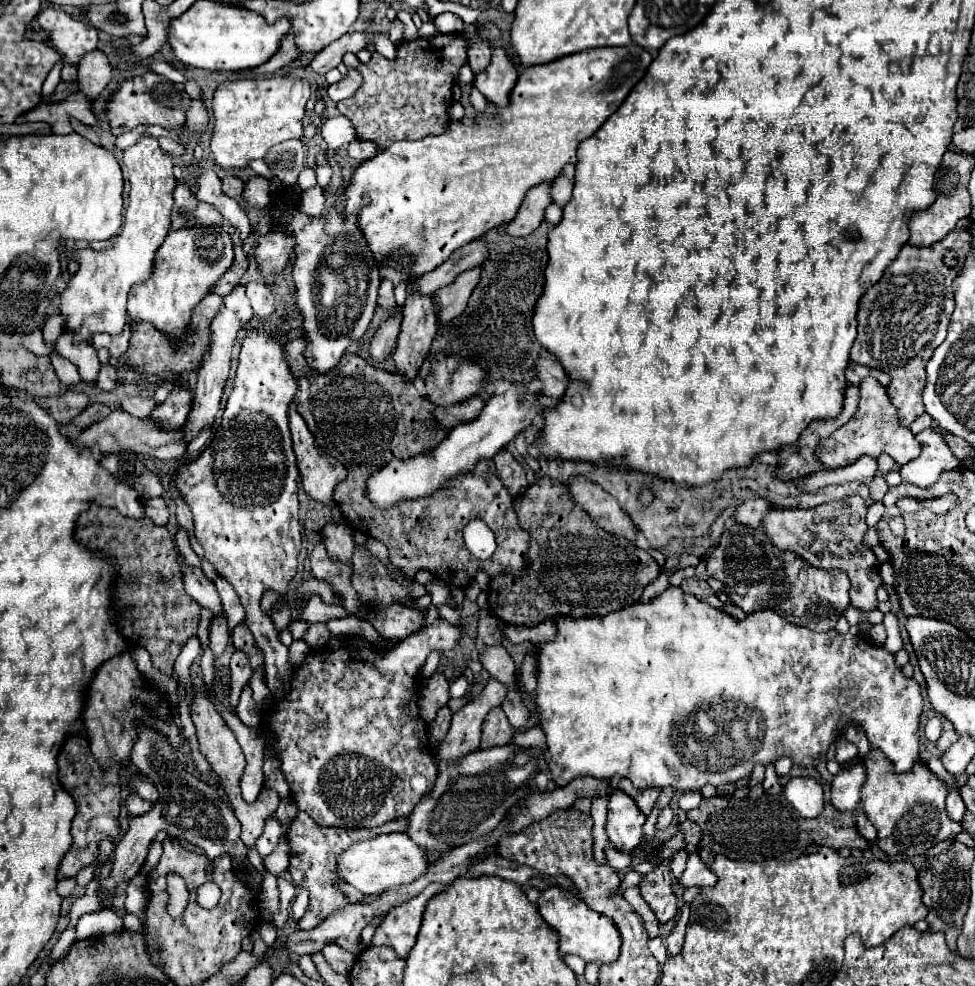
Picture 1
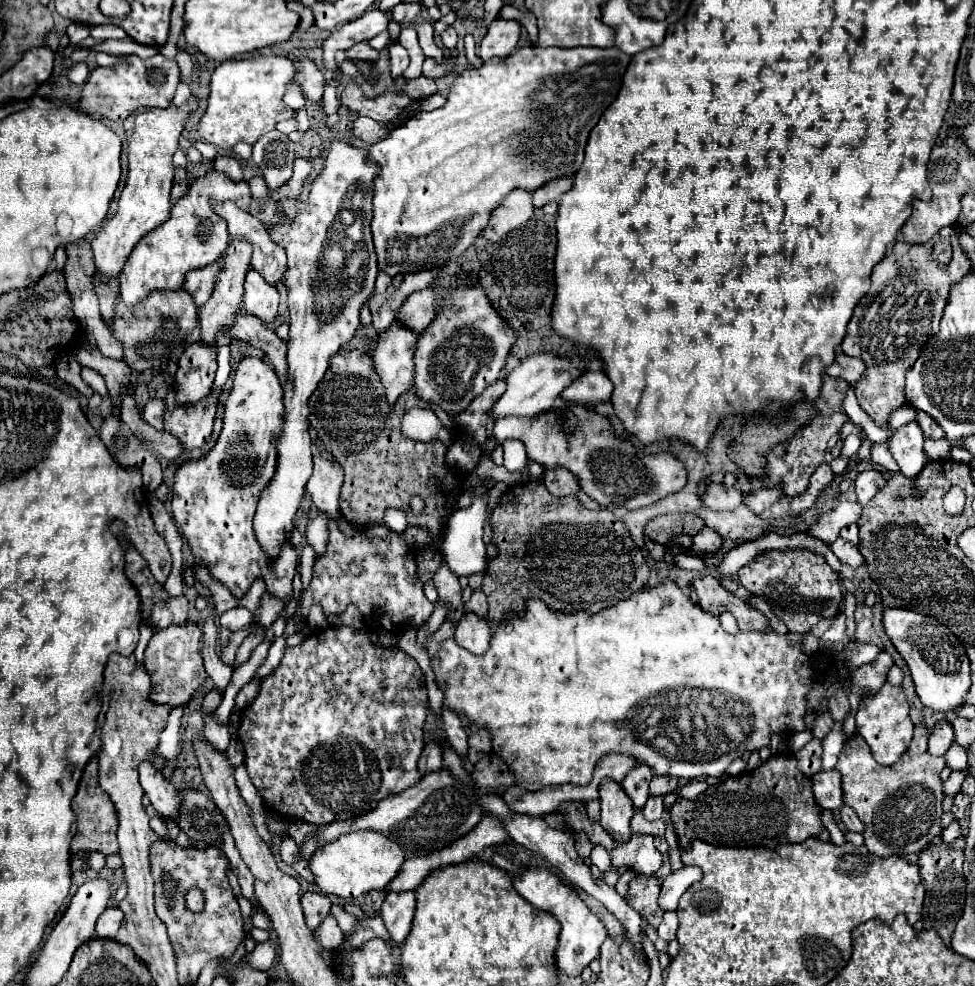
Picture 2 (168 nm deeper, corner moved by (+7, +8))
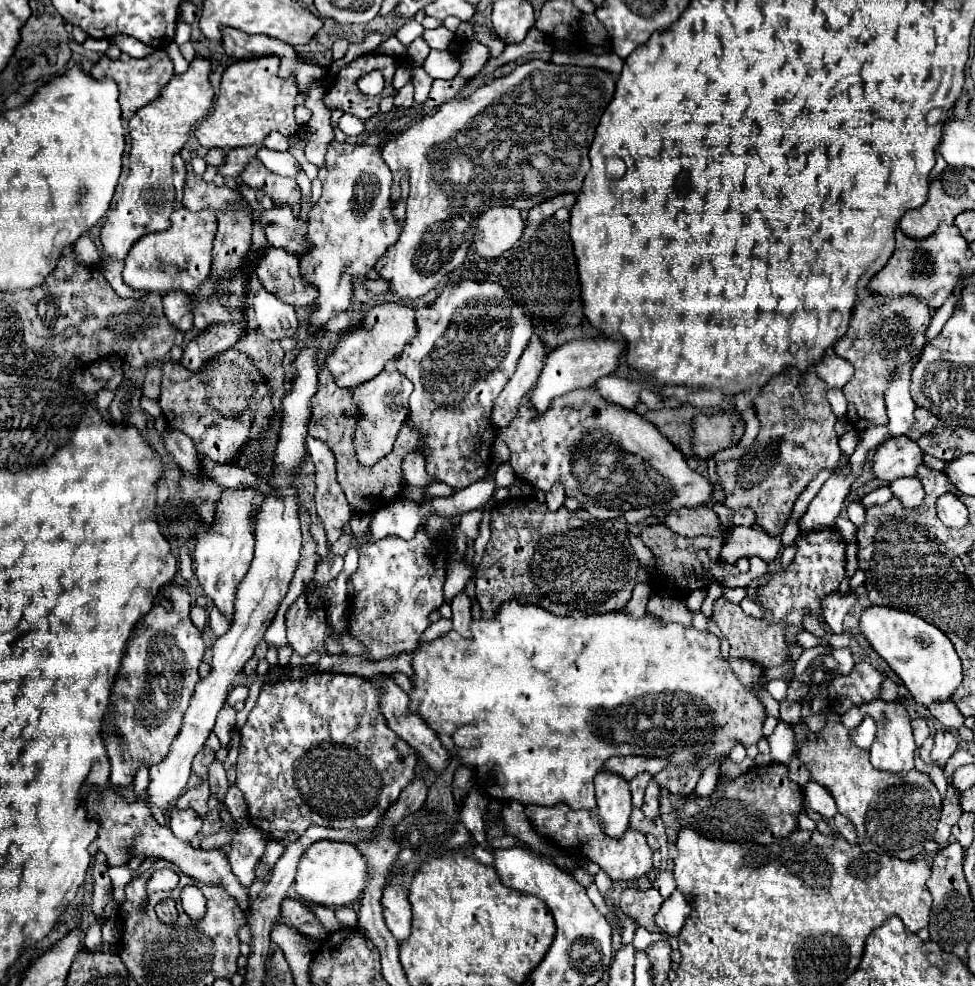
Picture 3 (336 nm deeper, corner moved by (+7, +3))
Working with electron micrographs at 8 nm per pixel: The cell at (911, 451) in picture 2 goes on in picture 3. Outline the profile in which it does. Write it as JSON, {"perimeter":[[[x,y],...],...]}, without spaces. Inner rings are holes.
{"perimeter":[[[897,436],[897,438],[887,438],[873,456],[873,478],[885,482],[893,482],[895,478],[903,476],[915,476],[917,466],[921,464],[921,448],[917,442],[909,440],[907,436]]]}

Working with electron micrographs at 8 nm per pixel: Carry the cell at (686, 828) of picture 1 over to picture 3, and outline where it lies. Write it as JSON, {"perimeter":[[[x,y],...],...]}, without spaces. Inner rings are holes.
{"perimeter":[[[665,870],[659,878],[657,878],[657,888],[659,888],[659,892],[661,892],[661,896],[667,900],[671,894],[673,894],[673,890],[675,890],[675,880],[673,880],[673,872],[669,872],[669,870]]]}

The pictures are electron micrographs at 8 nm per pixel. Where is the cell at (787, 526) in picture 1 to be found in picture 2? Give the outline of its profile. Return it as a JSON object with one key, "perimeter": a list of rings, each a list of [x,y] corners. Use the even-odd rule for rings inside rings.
{"perimeter":[[[741,505],[735,511],[711,511],[701,507],[697,515],[705,521],[707,527],[715,529],[723,539],[759,539],[769,533],[771,523],[755,515],[747,505]]]}

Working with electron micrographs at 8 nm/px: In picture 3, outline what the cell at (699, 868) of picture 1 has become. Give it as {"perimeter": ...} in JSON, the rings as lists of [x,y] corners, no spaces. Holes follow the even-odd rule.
{"perimeter":[[[675,890],[673,896],[663,902],[661,912],[655,916],[655,922],[661,928],[661,932],[665,934],[665,940],[679,934],[689,912],[691,912],[691,906],[687,904],[687,898],[679,890]]]}

